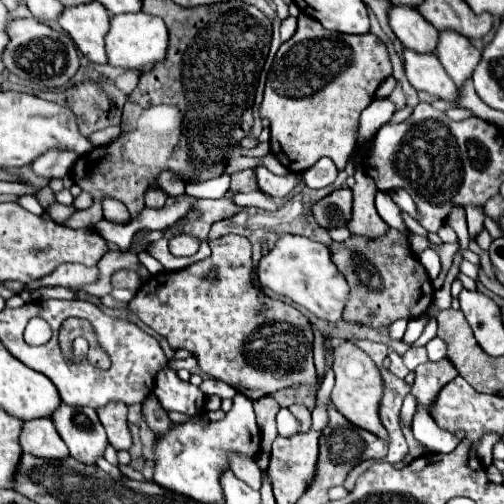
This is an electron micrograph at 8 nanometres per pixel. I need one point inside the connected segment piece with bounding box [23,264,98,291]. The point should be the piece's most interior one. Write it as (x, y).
(70, 275)

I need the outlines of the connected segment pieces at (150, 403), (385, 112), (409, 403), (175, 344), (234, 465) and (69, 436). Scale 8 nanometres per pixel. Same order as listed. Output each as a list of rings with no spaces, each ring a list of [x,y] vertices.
[[[150,394],[150,396],[142,402],[142,406],[144,406],[146,422],[148,422],[148,426],[154,430],[154,434],[162,434],[162,432],[166,432],[166,430],[172,426],[172,422],[168,420],[164,408],[160,406],[160,402],[158,402],[158,398],[156,398],[154,394]]]
[[[388,98],[374,100],[366,110],[362,110],[360,120],[358,120],[360,124],[356,130],[356,144],[362,146],[362,142],[368,142],[376,134],[378,126],[390,122],[394,112],[396,112],[396,104]]]
[[[411,393],[406,395],[400,412],[400,417],[408,426],[412,426],[413,415],[416,411],[416,399]]]
[[[226,234],[216,240],[208,240],[212,256],[200,260],[178,272],[162,272],[150,276],[130,302],[134,314],[150,326],[154,332],[164,336],[172,350],[188,350],[198,358],[198,364],[204,372],[230,384],[236,390],[252,392],[254,398],[268,396],[276,390],[308,384],[316,386],[318,374],[312,362],[312,328],[306,316],[294,306],[268,298],[252,284],[252,244],[238,234]]]
[[[230,454],[230,470],[248,486],[252,486],[254,490],[260,490],[262,470],[256,466],[252,458],[246,458],[242,454]]]
[[[62,402],[50,418],[68,446],[70,456],[84,464],[94,464],[104,454],[108,438],[92,408],[72,408]]]

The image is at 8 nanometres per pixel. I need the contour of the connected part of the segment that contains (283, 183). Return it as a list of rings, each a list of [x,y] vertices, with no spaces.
[[[256,166],[256,186],[260,192],[272,196],[272,198],[286,198],[294,186],[294,176],[276,176],[266,166]]]

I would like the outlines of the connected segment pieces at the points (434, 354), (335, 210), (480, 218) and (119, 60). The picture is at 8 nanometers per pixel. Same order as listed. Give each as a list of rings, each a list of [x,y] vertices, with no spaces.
[[[440,338],[430,340],[430,342],[426,344],[426,350],[428,350],[428,358],[430,358],[432,362],[438,362],[438,360],[442,360],[442,358],[446,356],[446,344],[444,344]]]
[[[344,186],[344,188],[330,192],[318,204],[314,204],[312,212],[314,212],[316,222],[322,228],[346,226],[350,220],[350,212],[352,212],[352,190]]]
[[[465,206],[466,222],[468,222],[468,232],[472,238],[476,238],[476,234],[482,230],[484,226],[484,210],[480,206]]]
[[[144,12],[110,16],[110,30],[106,34],[106,56],[112,66],[144,70],[148,64],[158,64],[164,60],[168,48],[168,28],[158,16]]]

